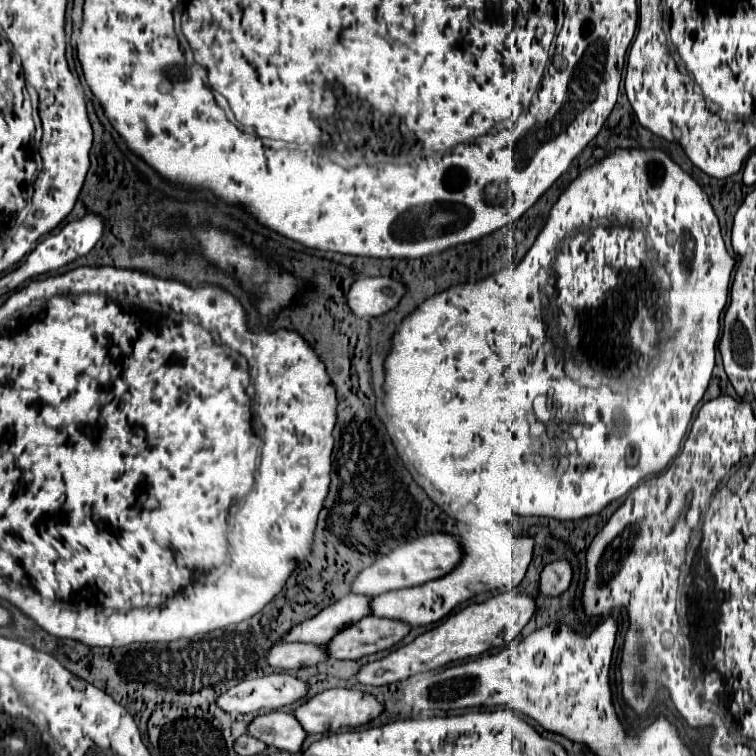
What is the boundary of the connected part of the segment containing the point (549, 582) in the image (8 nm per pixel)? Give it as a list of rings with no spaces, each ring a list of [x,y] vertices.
[[[557,560],[543,568],[539,590],[547,596],[563,594],[573,580],[573,566],[569,560]]]

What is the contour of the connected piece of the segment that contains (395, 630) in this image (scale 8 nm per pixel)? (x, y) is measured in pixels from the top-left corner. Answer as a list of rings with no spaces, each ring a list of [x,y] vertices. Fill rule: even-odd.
[[[371,616],[341,630],[327,646],[331,648],[331,658],[357,660],[399,644],[409,630],[407,622]]]

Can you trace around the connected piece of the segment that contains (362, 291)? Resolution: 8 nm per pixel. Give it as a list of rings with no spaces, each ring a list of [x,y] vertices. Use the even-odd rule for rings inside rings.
[[[387,276],[377,278],[361,278],[351,286],[349,292],[349,308],[355,316],[373,318],[393,310],[399,300],[405,296],[407,286]]]

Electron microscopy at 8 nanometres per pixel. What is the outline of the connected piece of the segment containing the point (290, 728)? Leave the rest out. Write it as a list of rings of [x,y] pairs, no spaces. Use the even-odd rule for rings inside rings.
[[[269,712],[257,716],[249,724],[249,734],[257,740],[263,740],[267,746],[285,752],[299,752],[307,736],[299,720],[295,720],[295,716],[287,712]]]

